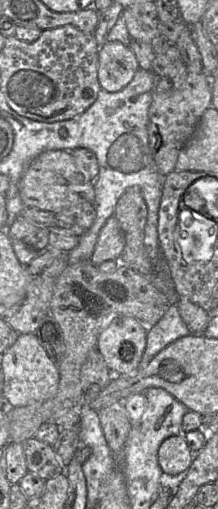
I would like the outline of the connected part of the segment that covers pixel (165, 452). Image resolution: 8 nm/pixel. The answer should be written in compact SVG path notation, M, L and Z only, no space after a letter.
M184 435L171 436L160 445L157 459L165 475L178 476L187 472L193 462L194 453L189 449Z

